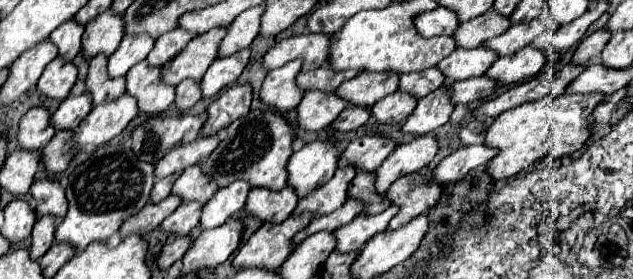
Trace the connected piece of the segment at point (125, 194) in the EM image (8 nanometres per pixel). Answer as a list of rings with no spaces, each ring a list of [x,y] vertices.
[[[129,133],[95,149],[95,153],[77,165],[67,179],[69,211],[63,223],[55,229],[53,243],[69,243],[77,251],[83,251],[93,241],[105,243],[115,231],[119,231],[125,219],[149,203],[149,193],[155,183],[153,165],[143,163],[133,155]]]

